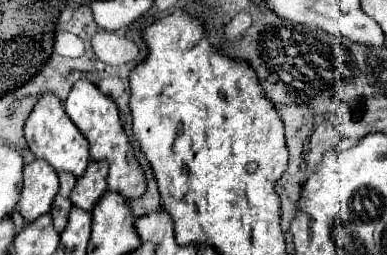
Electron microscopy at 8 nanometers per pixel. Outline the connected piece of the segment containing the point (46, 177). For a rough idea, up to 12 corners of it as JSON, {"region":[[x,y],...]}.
{"region":[[40,159],[24,167],[24,223],[50,213],[58,173]]}

